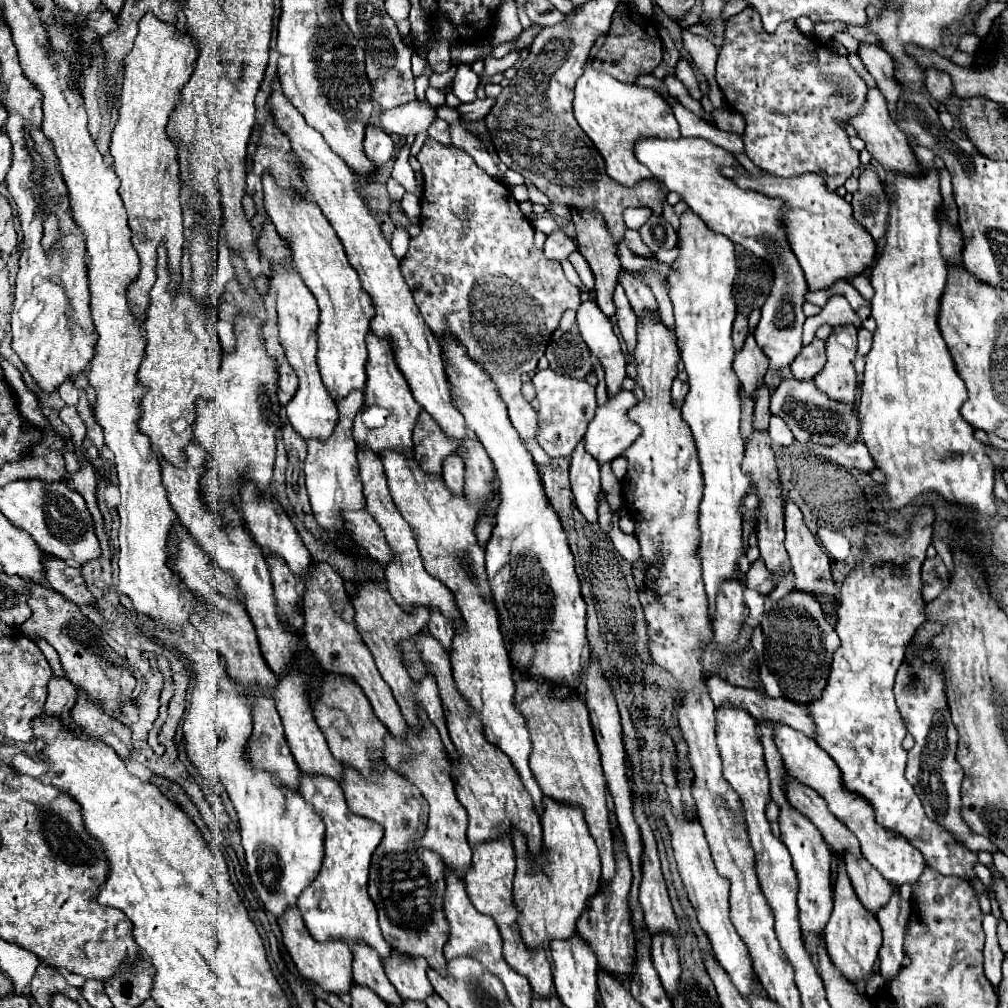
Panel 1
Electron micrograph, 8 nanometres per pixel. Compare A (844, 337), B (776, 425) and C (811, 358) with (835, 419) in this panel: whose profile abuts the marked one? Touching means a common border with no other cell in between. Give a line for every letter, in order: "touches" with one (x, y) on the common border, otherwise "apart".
A: touches (828, 396)
B: touches (787, 425)
C: touches (802, 380)

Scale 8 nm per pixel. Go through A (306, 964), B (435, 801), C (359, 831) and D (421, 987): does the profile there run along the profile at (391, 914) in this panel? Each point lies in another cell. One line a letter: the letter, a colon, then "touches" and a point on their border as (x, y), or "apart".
A: apart
B: touches (428, 813)
C: touches (370, 863)
D: touches (412, 957)

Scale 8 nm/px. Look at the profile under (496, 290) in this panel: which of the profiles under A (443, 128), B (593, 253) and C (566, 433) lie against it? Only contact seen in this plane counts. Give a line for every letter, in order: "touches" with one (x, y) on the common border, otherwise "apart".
A: touches (439, 142)
B: apart
C: touches (538, 425)

